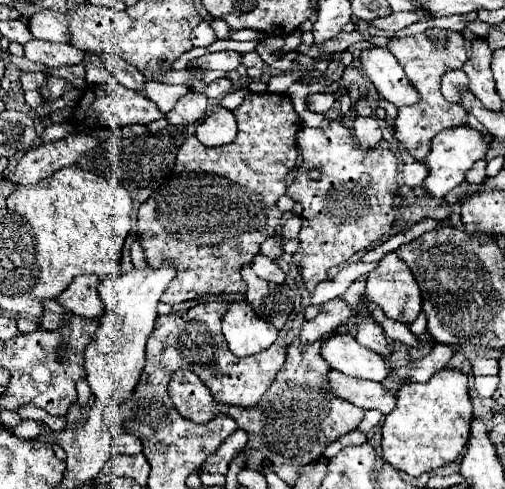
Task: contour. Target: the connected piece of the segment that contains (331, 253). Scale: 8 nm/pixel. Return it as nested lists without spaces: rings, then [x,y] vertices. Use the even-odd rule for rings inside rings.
[[[332,122],[328,130],[306,128],[306,130],[298,132],[298,148],[302,150],[304,162],[302,162],[302,168],[298,170],[296,180],[288,186],[286,194],[292,196],[294,200],[302,202],[302,206],[304,206],[304,210],[302,210],[302,230],[300,230],[300,236],[298,236],[300,248],[294,254],[294,262],[300,268],[302,280],[306,282],[310,294],[314,292],[314,286],[324,280],[326,272],[332,266],[344,264],[356,252],[362,252],[362,250],[374,246],[376,242],[380,242],[392,230],[398,212],[406,206],[406,198],[400,194],[400,186],[398,186],[398,158],[394,156],[394,152],[386,150],[382,146],[362,150],[356,144],[352,144],[350,134],[352,132],[348,132],[348,128],[344,128],[338,122]],[[312,170],[320,172],[318,180],[310,178]],[[362,172],[368,172],[372,176],[372,186],[366,188],[366,190],[358,184],[358,178],[360,178]]]

